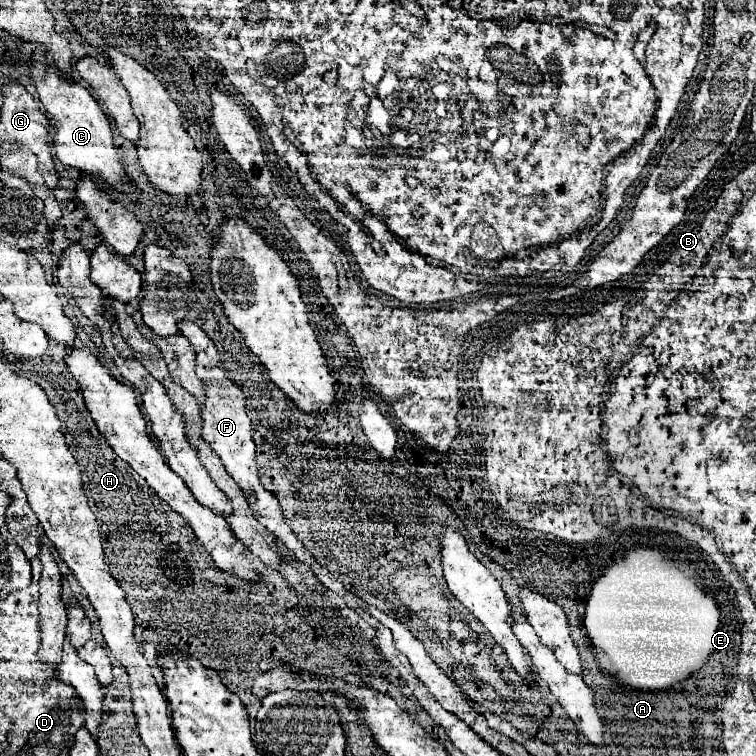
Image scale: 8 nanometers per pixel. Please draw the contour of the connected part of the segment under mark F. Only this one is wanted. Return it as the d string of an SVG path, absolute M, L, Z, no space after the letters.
M181 322L179 324L179 332L191 342L191 346L195 348L197 354L197 376L203 380L205 384L205 406L201 410L201 418L203 418L203 438L213 446L213 450L219 454L221 462L225 464L227 472L233 476L233 480L237 480L237 484L241 486L241 490L247 494L249 502L251 502L251 510L255 510L255 514L259 516L259 522L273 534L277 536L301 562L305 562L307 566L311 566L311 570L317 570L317 560L315 556L303 546L303 542L295 536L295 532L289 528L289 524L285 522L285 518L281 516L277 498L267 492L257 476L257 462L255 462L255 442L253 442L253 432L251 432L251 422L247 416L247 406L245 406L245 396L241 392L241 388L229 378L229 372L225 370L221 356L213 344L213 340L193 322Z

